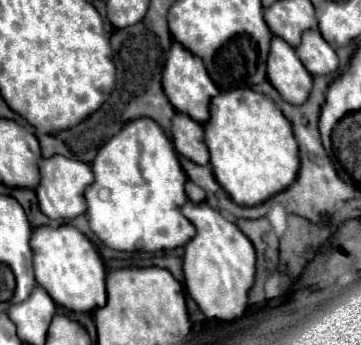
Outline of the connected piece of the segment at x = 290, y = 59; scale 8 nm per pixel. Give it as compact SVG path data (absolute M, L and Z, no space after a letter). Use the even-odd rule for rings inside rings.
M280 37L272 39L268 55L268 81L280 97L292 105L302 105L312 91L312 75L304 69L296 51Z

